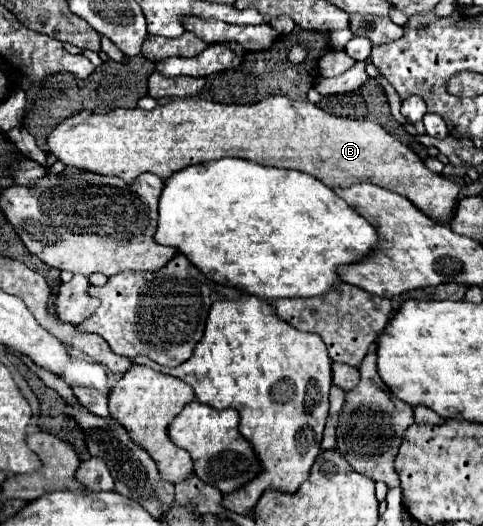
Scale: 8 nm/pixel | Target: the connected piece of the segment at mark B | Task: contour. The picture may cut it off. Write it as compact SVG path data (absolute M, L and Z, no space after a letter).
M192 96L170 100L162 106L156 106L154 110L116 108L108 114L80 110L78 114L64 118L56 128L50 130L46 146L48 152L56 156L56 160L60 160L64 166L74 166L78 170L96 172L102 176L118 176L124 182L134 182L144 172L152 172L158 178L166 180L186 166L208 160L220 160L226 156L250 160L262 166L308 172L330 188L348 188L360 182L370 182L408 198L418 210L426 212L430 218L436 218L440 222L450 220L456 196L460 192L458 184L446 180L436 172L430 172L408 146L390 136L380 124L370 120L350 120L332 116L312 102L290 100L286 96L270 96L260 100L258 104L218 104L206 98Z

